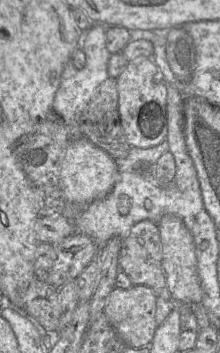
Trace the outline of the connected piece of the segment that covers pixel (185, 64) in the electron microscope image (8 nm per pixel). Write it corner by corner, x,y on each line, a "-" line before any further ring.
181,26
166,32
166,57
174,75
181,81
188,81
196,67
193,39

